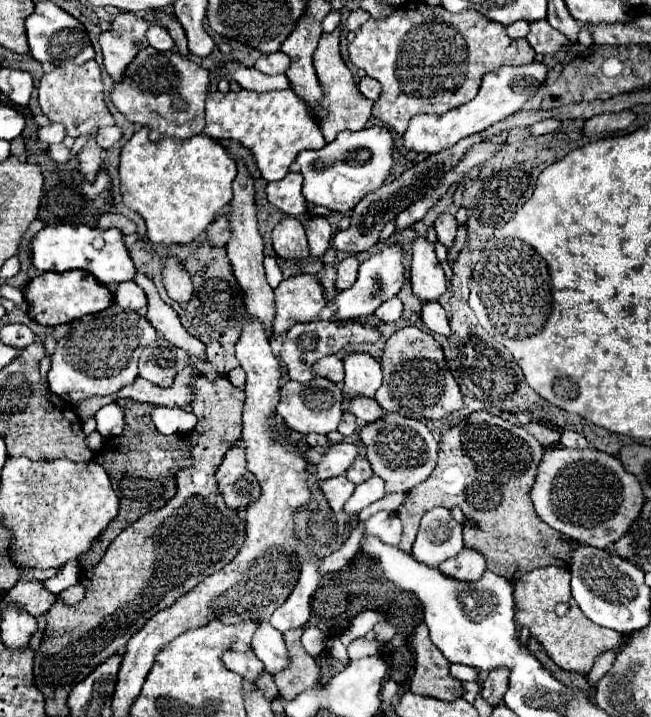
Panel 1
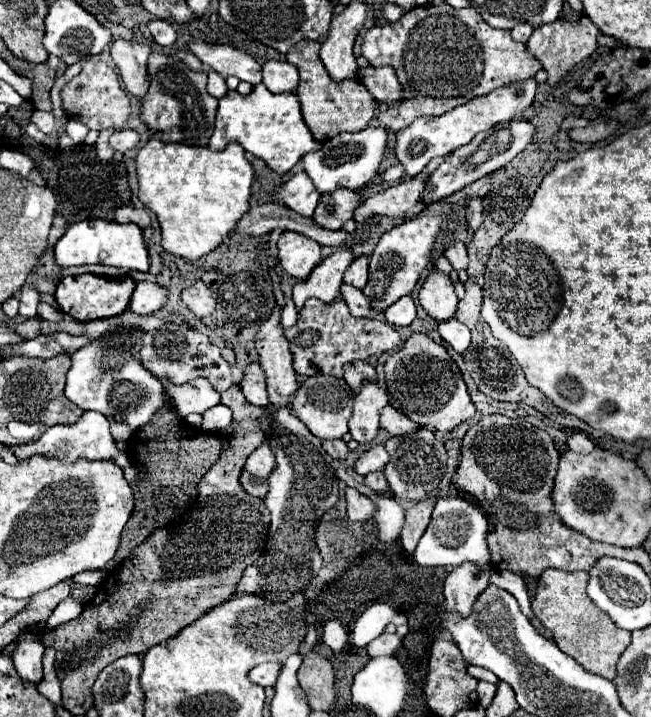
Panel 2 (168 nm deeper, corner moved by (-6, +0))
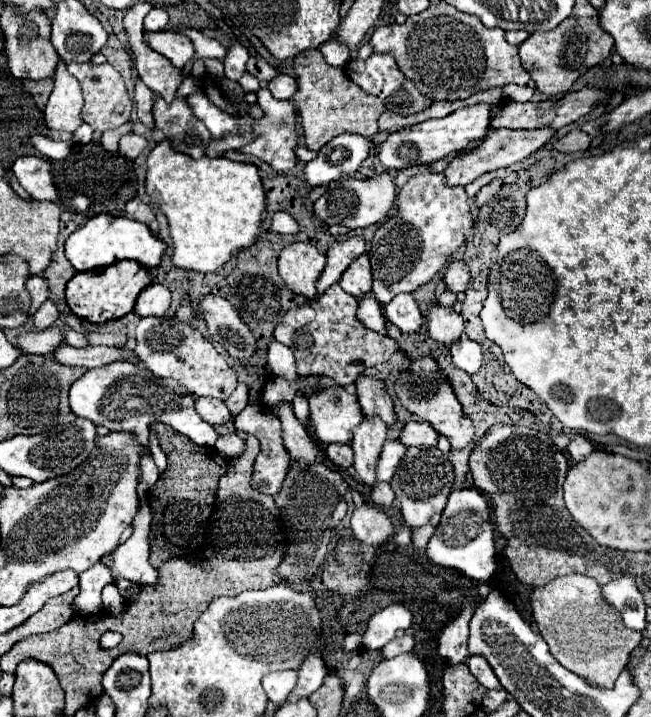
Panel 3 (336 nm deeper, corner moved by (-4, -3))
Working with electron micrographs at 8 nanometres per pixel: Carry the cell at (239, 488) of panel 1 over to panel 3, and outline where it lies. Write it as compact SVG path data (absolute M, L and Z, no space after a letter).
M247 405L237 417L235 417L235 425L239 425L241 431L245 433L253 433L259 441L261 441L261 451L255 459L255 465L253 465L253 475L251 475L251 487L259 493L265 493L265 495L277 495L281 485L283 485L283 479L287 475L287 469L289 469L289 453L285 451L283 447L283 439L281 439L281 423L277 417L271 415L271 411L263 405Z

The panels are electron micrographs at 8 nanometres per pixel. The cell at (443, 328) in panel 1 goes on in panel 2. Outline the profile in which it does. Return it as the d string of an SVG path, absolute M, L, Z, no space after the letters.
M457 318L441 322L439 324L439 334L457 354L465 354L469 350L471 330L465 324L461 324Z

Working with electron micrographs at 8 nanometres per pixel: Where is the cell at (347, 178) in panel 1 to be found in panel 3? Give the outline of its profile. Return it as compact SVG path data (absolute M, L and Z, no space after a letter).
M337 135L323 149L319 149L313 161L305 165L305 181L311 187L325 187L331 181L339 181L357 173L361 163L369 157L371 145L371 139L361 135Z

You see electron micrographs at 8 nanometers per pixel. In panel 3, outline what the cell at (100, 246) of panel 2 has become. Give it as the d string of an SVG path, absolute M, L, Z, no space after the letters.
M95 215L85 227L73 231L65 241L65 257L77 271L89 271L95 267L115 265L123 259L137 261L139 265L151 269L157 267L161 255L165 253L165 243L151 235L149 227L139 221L131 221L127 217L111 217L111 215Z

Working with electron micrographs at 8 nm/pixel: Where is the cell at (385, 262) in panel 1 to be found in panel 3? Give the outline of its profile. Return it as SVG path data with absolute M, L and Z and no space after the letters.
M421 171L411 177L397 197L397 215L383 223L367 245L373 269L371 293L375 299L381 305L387 305L395 295L413 293L419 285L431 281L463 245L465 231L471 225L469 199L463 187L447 187L441 173Z

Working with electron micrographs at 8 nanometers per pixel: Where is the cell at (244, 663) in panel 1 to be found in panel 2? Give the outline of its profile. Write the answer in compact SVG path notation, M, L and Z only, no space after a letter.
M267 662L267 664L255 666L255 668L249 672L249 678L251 678L255 684L267 688L267 686L275 686L279 672L281 672L281 664L277 664L277 662Z

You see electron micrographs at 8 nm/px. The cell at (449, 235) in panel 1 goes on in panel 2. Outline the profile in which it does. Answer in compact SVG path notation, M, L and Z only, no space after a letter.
M455 242L455 244L451 244L447 250L445 250L445 256L447 256L447 260L451 262L451 266L453 266L453 270L467 270L467 250L465 250L465 246L461 244L461 242Z

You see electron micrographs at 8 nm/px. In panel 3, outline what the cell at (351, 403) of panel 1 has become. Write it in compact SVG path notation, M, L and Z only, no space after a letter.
M407 421L401 429L399 441L403 445L437 445L439 433L429 425L429 423L419 423L419 421Z

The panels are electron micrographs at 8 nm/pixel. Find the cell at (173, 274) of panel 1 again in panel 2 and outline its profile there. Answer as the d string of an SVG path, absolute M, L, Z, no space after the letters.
M197 280L193 286L185 288L181 292L181 298L183 298L183 302L189 306L189 310L197 318L203 318L203 316L213 314L215 312L215 306L217 306L215 294L201 280Z

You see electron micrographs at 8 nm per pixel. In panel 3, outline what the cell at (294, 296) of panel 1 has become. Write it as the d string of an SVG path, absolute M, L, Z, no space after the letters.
M351 237L343 243L335 243L329 247L327 251L327 265L323 269L323 273L317 279L317 295L321 295L325 289L329 289L331 285L335 285L341 275L345 273L345 269L365 251L365 241L361 237Z

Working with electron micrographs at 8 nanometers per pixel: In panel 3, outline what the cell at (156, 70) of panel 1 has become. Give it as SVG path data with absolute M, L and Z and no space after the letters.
M155 95L153 103L155 127L161 129L171 141L173 149L193 159L201 159L211 143L211 133L201 119L193 115L191 105L185 97L175 97L171 105L163 97Z

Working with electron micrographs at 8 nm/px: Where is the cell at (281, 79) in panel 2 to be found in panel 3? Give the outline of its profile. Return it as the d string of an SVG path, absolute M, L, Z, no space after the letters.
M277 75L275 79L269 81L269 91L273 93L275 99L291 99L297 91L297 83L289 75Z

